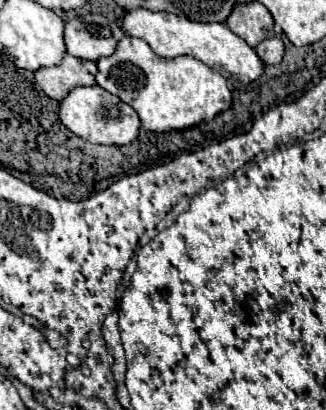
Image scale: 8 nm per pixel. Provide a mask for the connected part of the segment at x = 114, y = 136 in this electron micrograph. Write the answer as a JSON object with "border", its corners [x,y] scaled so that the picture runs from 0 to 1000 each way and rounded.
{"border":[[[242,210],[224,215],[212,224],[212,234],[187,249],[187,268],[181,268],[181,293],[242,337],[255,337],[261,346],[279,351],[353,351],[353,356],[377,356],[377,351],[402,351],[408,341],[420,341],[426,332],[426,312],[433,312],[433,293],[426,278],[383,249],[371,249],[359,234],[334,229],[328,220],[291,210]]]}

